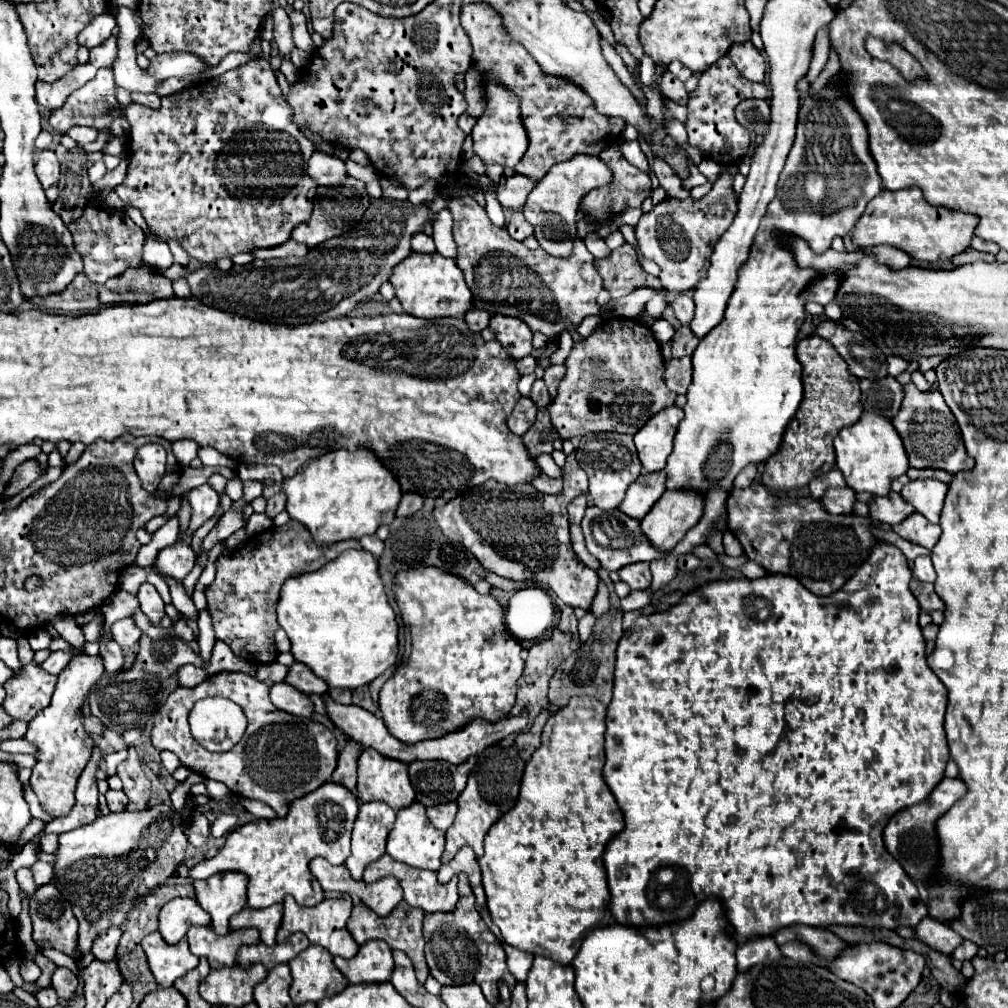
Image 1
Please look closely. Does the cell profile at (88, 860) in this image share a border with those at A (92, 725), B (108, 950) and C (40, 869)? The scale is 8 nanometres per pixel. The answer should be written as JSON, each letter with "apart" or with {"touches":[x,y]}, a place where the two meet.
{"A":"apart","B":{"touches":[100,932]},"C":{"touches":[53,873]}}

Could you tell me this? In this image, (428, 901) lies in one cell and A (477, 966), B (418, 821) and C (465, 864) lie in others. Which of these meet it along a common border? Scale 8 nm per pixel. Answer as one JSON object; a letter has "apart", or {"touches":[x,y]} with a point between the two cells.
{"A":{"touches":[455,905]},"B":{"touches":[408,864]},"C":{"touches":[442,882]}}

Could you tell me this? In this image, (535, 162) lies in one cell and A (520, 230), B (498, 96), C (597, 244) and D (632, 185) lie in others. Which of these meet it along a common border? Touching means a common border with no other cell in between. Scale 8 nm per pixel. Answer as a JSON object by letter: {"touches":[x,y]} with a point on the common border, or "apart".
{"A":"apart","B":{"touches":[520,113]},"C":"apart","D":{"touches":[607,147]}}

